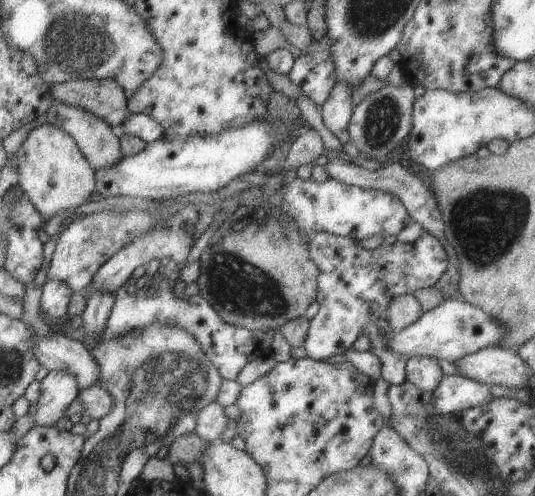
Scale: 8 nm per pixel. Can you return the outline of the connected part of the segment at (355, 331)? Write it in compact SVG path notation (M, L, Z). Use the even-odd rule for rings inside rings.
M425 230L421 236L412 243L395 241L391 245L380 245L371 250L363 249L355 239L347 236L338 236L325 231L315 231L308 236L309 259L317 265L317 287L315 301L318 304L317 313L309 320L309 327L303 342L307 358L322 360L343 353L351 348L351 344L361 335L369 339L369 351L379 359L381 365L381 377L388 385L399 385L405 380L405 364L407 357L395 355L391 349L387 349L387 337L391 333L391 327L387 321L387 307L391 299L398 295L412 295L415 289L429 288L444 280L447 267L447 255L443 246L433 235Z

